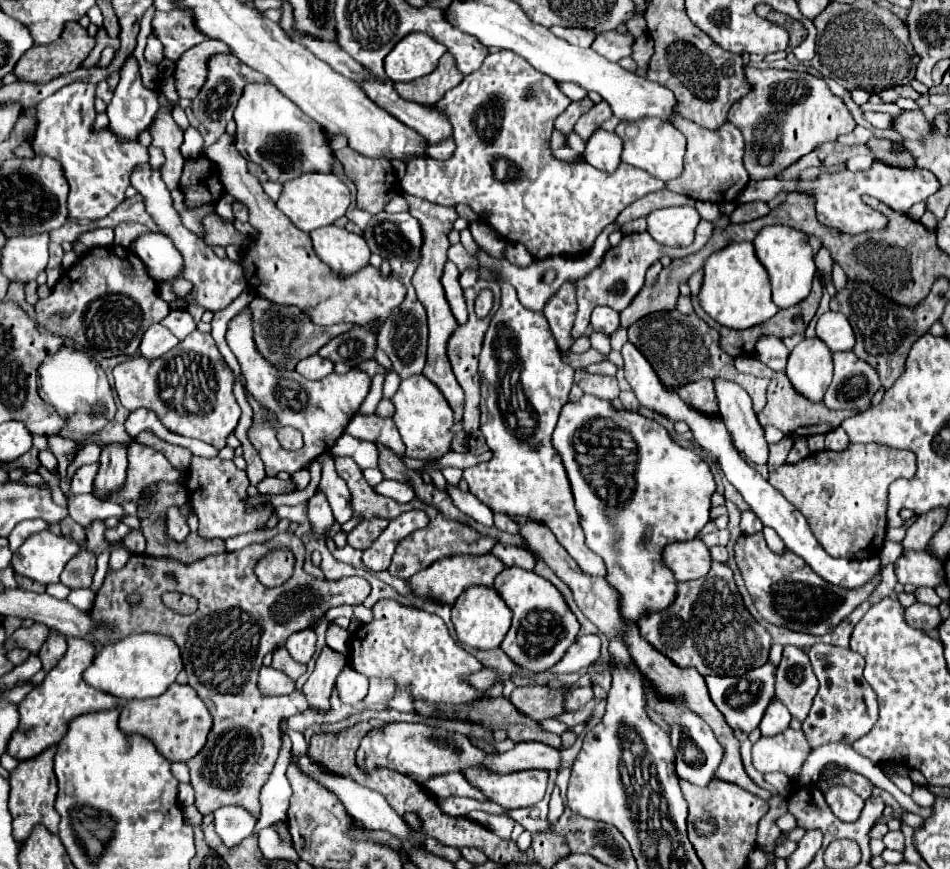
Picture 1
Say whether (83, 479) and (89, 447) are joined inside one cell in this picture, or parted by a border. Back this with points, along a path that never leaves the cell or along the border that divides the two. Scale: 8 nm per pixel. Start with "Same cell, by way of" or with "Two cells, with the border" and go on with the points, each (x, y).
Two cells, with the border (71, 479), (81, 466), (87, 465), (89, 463), (93, 464), (99, 461)

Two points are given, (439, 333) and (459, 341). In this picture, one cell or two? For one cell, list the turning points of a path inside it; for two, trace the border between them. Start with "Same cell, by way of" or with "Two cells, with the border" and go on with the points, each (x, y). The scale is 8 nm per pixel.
Two cells, with the border (459, 325), (455, 327), (454, 332), (451, 333), (450, 339), (447, 341), (447, 359), (450, 361), (454, 376), (463, 390), (462, 420)

